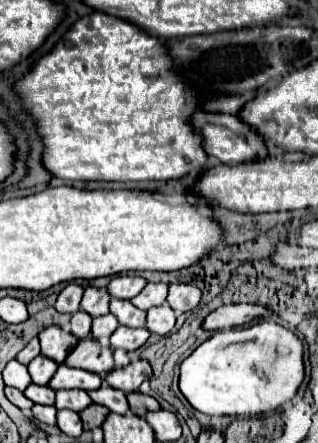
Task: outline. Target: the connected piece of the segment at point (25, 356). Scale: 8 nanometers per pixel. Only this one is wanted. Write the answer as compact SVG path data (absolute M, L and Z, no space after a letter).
M32 339L20 353L18 353L18 361L22 363L22 365L28 365L34 357L38 357L40 355L40 343L38 343L38 339Z

